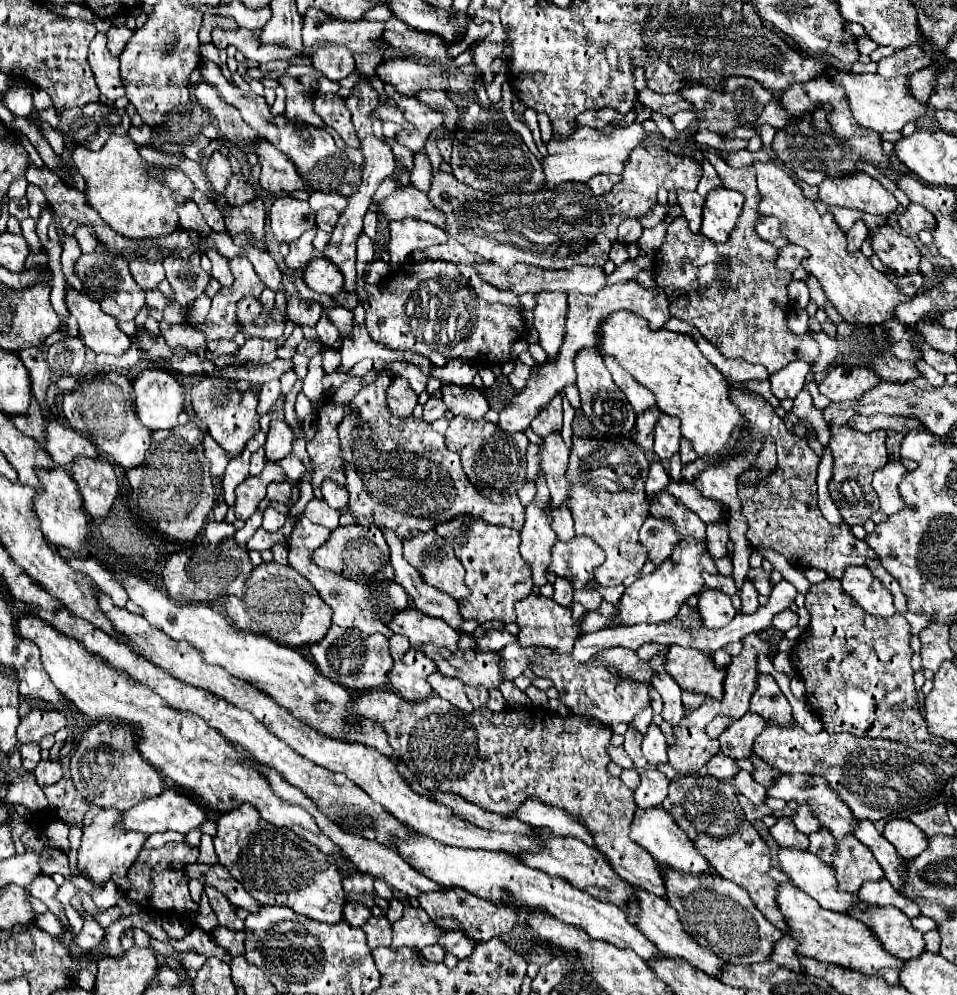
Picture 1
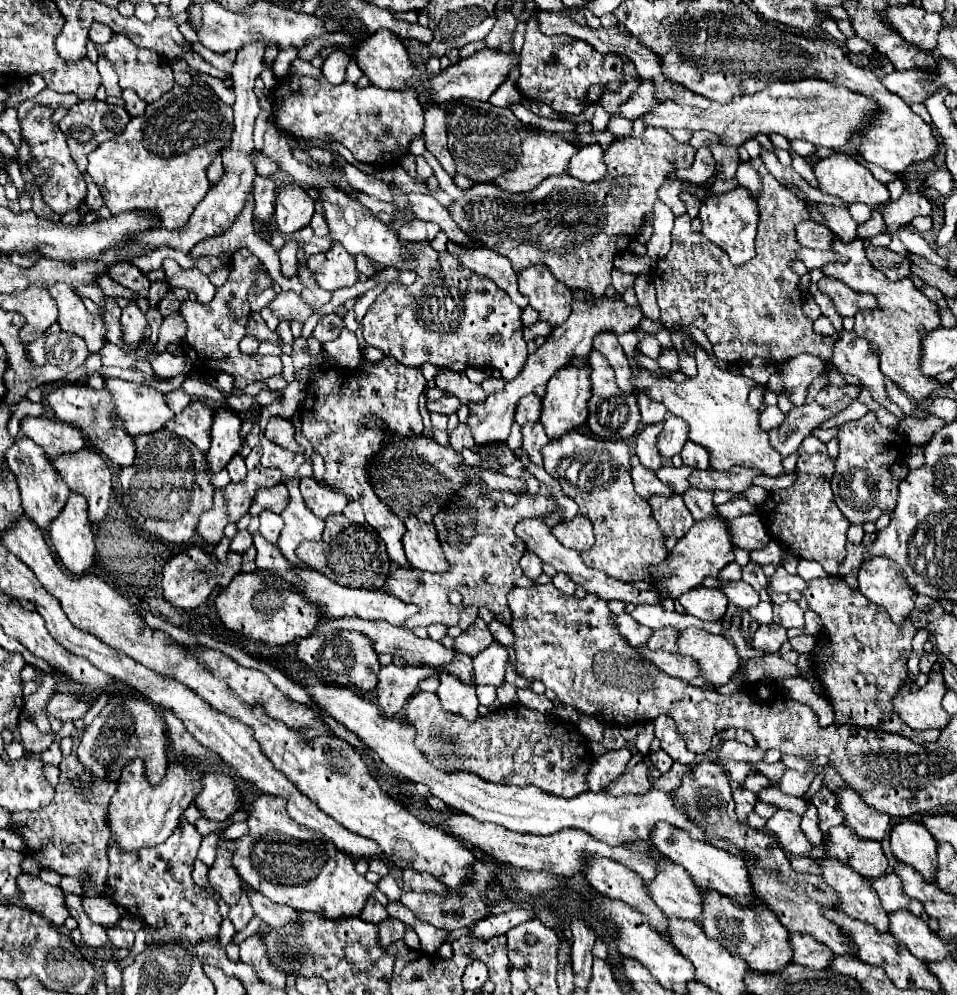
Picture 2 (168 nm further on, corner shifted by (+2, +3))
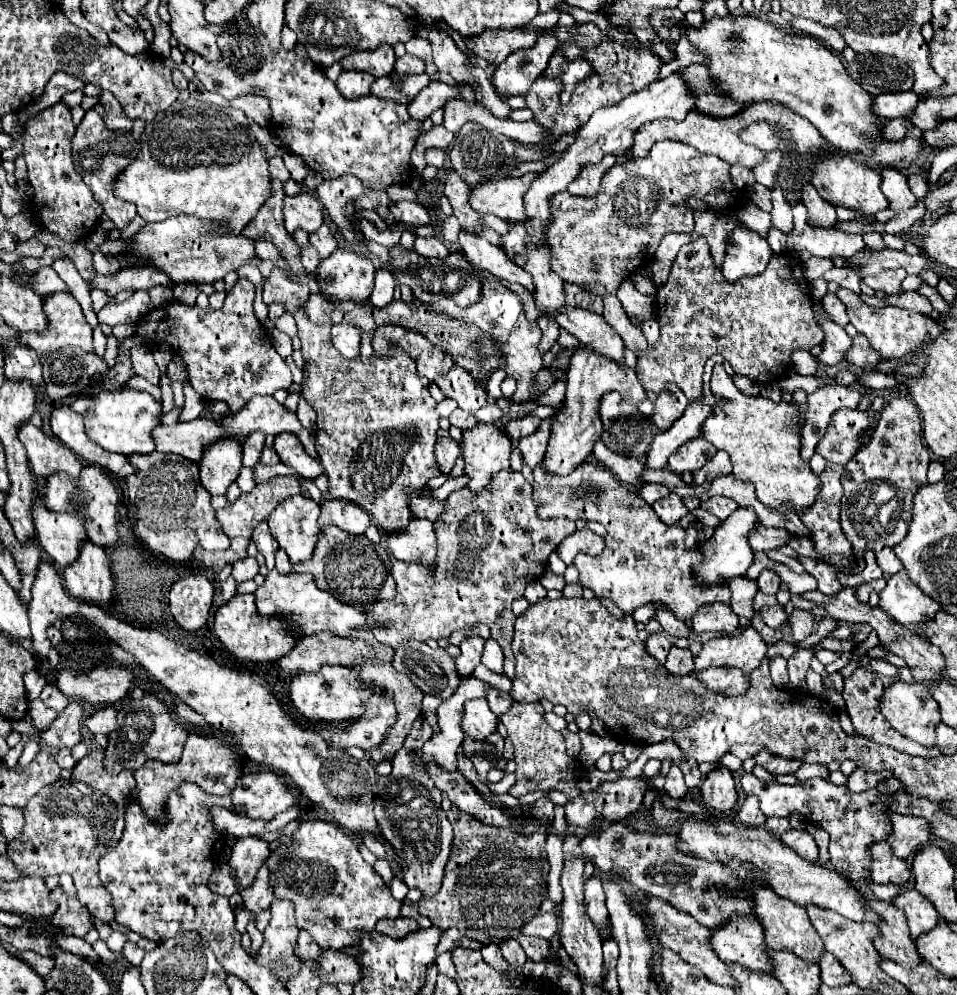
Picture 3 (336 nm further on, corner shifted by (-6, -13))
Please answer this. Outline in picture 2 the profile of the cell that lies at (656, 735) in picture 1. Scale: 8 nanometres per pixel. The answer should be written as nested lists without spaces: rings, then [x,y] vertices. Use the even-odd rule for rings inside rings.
[[[662,748],[660,750],[656,750],[656,752],[652,752],[650,750],[650,754],[648,754],[648,758],[650,758],[650,762],[652,762],[652,766],[654,768],[658,768],[660,772],[668,772],[670,770],[670,766],[672,766],[672,756],[668,754],[668,752],[664,752]]]

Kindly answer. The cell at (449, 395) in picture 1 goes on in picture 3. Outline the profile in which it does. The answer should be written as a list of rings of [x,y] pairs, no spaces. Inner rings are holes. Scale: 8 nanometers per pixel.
[[[452,364],[452,368],[444,376],[438,376],[434,382],[446,398],[458,402],[458,406],[466,412],[476,412],[488,404],[486,390],[474,382],[470,372],[456,364]]]

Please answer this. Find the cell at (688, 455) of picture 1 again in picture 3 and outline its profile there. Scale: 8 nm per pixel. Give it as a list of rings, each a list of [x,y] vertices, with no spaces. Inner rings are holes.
[[[718,452],[704,468],[694,472],[694,484],[704,484],[704,482],[712,482],[718,476],[726,476],[732,474],[732,464],[726,452]]]

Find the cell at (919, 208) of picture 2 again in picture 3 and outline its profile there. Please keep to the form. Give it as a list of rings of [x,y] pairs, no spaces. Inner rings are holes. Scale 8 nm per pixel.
[[[884,166],[880,174],[882,174],[882,192],[888,198],[888,204],[894,212],[904,212],[916,206],[916,196],[910,192],[904,172],[892,166]]]

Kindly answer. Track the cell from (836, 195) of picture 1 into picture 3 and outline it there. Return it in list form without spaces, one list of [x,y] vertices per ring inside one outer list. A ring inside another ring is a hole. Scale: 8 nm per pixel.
[[[828,154],[820,160],[816,160],[816,164],[808,164],[808,170],[810,170],[810,182],[814,184],[818,194],[834,206],[854,208],[864,214],[876,214],[878,210],[888,208],[888,200],[880,190],[882,176],[878,170],[868,166],[864,160],[858,160],[854,156]]]

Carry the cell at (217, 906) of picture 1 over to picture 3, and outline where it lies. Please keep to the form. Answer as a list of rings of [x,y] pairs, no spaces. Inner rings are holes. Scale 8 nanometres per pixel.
[[[258,836],[238,838],[238,842],[232,846],[232,858],[228,862],[236,872],[238,890],[252,884],[258,868],[264,864],[268,856],[270,856],[270,850],[266,840],[260,840]]]

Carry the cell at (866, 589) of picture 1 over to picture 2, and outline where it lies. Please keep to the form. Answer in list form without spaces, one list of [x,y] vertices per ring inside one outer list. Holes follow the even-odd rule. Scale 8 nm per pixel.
[[[888,558],[866,560],[858,572],[858,590],[874,604],[882,606],[896,624],[902,624],[904,618],[914,608],[914,592],[908,588],[900,576],[898,566]]]

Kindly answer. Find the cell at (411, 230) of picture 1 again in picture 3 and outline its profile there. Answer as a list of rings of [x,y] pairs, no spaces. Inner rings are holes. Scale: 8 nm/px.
[[[418,236],[416,242],[414,242],[414,250],[424,258],[444,258],[444,256],[450,254],[448,248],[434,236],[430,236],[430,238],[420,238]]]

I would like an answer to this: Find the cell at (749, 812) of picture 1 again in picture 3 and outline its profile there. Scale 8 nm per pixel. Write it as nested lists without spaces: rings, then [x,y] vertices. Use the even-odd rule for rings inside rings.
[[[746,796],[738,808],[738,820],[744,826],[764,826],[766,816],[760,812],[760,802],[756,800],[756,796]]]

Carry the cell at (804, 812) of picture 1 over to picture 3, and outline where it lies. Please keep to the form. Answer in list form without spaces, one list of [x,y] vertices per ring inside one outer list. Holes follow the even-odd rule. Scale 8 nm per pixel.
[[[810,824],[806,830],[812,834],[812,838],[814,838],[816,844],[818,844],[818,850],[820,850],[818,862],[820,862],[820,864],[826,864],[826,862],[830,860],[830,856],[828,856],[828,832],[826,832],[824,828],[816,826],[816,824]]]

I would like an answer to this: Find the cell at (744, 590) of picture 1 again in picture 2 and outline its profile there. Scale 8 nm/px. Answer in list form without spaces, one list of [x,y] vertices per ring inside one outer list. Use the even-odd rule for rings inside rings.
[[[746,564],[742,568],[742,580],[746,584],[750,584],[756,592],[760,592],[760,590],[766,588],[766,576],[764,576],[760,564]]]

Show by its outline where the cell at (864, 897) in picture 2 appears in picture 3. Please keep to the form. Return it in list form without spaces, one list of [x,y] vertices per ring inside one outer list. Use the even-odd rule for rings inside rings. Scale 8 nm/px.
[[[870,902],[868,908],[876,910],[882,916],[880,936],[876,938],[876,948],[884,954],[888,960],[896,960],[898,964],[904,964],[906,968],[914,968],[922,958],[916,952],[916,940],[908,932],[906,916],[896,908],[892,902]]]

